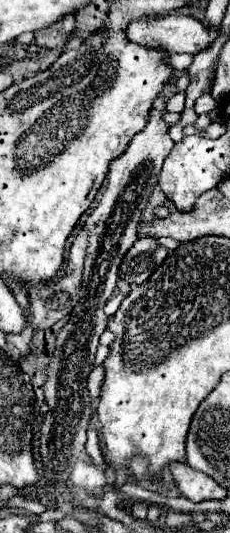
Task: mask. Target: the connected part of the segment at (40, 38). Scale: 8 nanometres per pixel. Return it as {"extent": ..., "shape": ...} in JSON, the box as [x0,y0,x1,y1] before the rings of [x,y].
{"extent":[35,16,75,48],"shape":[[[67,16],[61,22],[55,22],[53,26],[35,32],[35,44],[41,48],[65,48],[71,34],[75,30],[75,16]]]}

